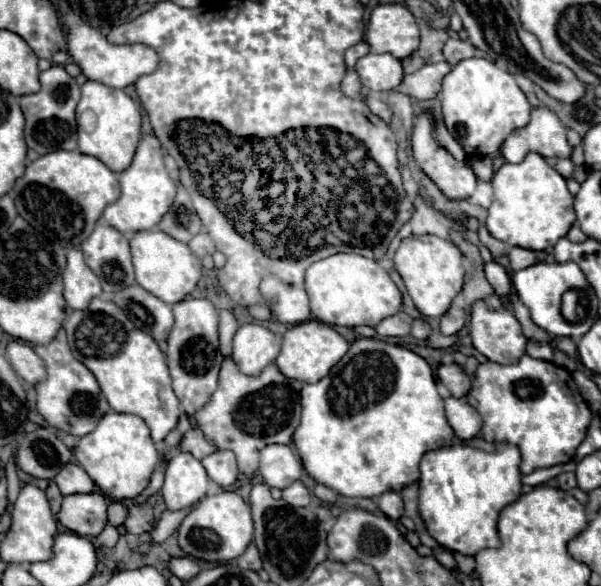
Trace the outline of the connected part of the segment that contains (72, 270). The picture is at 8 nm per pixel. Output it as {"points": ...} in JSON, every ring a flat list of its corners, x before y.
{"points":[[79,248,68,251,68,265,64,271,64,299,72,309,86,309,94,297,100,297,100,279,84,265]]}

